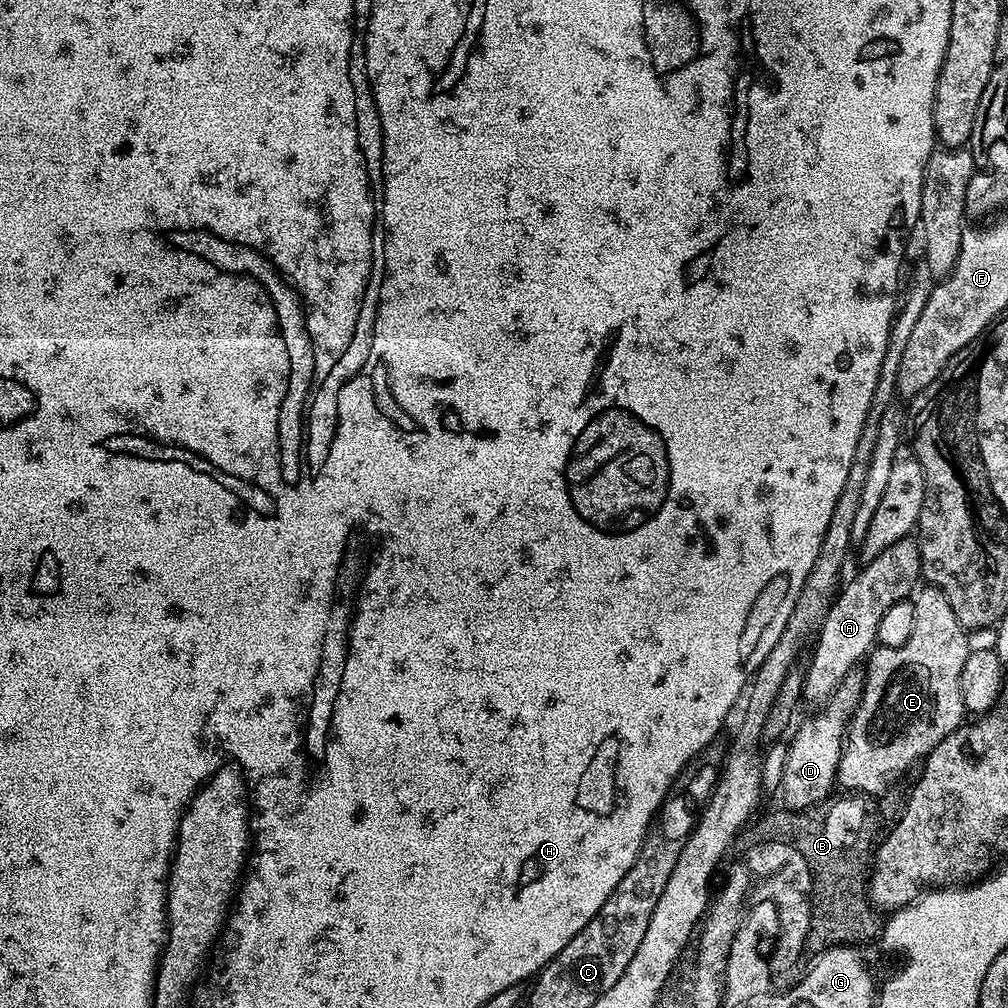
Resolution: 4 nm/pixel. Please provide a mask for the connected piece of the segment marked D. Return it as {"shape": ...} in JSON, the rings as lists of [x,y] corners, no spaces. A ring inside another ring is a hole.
{"shape":[[[853,670],[834,690],[834,694],[800,729],[791,733],[788,757],[784,763],[784,773],[779,791],[784,792],[783,807],[788,810],[803,810],[823,804],[833,795],[832,787],[837,787],[836,771],[844,753],[844,737],[848,731],[848,721],[858,706],[864,689],[864,672]]]}

